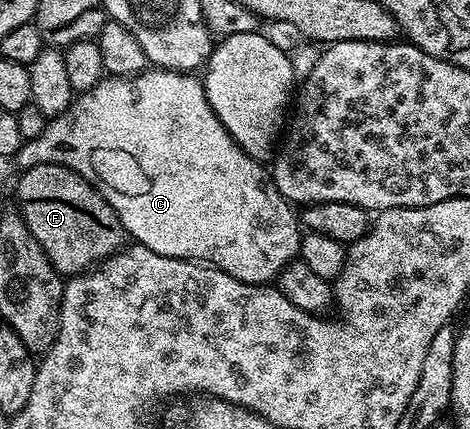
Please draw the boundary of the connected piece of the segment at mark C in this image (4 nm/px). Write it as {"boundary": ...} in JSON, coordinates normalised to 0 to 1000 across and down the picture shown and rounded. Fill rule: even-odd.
{"boundary":[[[321,159],[315,161],[311,168],[294,175],[285,186],[272,186],[268,182],[255,182],[251,177],[228,177],[221,179],[219,189],[206,193],[202,200],[202,207],[191,212],[189,228],[194,228],[194,240],[187,242],[185,249],[177,256],[177,268],[170,270],[168,277],[162,280],[162,284],[155,284],[155,291],[151,294],[151,312],[155,319],[160,319],[160,340],[164,345],[172,345],[172,359],[177,350],[177,359],[185,368],[194,368],[202,359],[202,368],[194,368],[185,378],[185,396],[179,394],[174,399],[174,410],[181,417],[183,424],[191,429],[194,436],[198,436],[202,443],[211,445],[211,455],[217,457],[217,462],[223,464],[223,469],[230,471],[232,478],[240,487],[245,487],[245,499],[251,503],[251,508],[257,513],[257,522],[262,524],[262,534],[270,538],[272,548],[294,571],[306,573],[309,578],[317,578],[326,587],[334,587],[343,597],[360,597],[362,601],[394,601],[400,606],[430,606],[434,613],[447,615],[451,620],[466,622],[468,629],[477,629],[481,639],[487,643],[496,643],[504,653],[513,653],[515,657],[526,657],[534,667],[557,667],[562,662],[577,662],[587,655],[600,641],[602,629],[615,613],[630,608],[632,594],[638,590],[640,583],[640,508],[634,497],[626,499],[621,473],[613,471],[609,462],[602,462],[598,457],[598,448],[589,436],[585,436],[583,422],[572,420],[572,406],[568,399],[568,406],[564,399],[560,399],[560,392],[555,392],[553,380],[545,378],[540,368],[532,368],[532,364],[519,354],[519,350],[506,340],[496,324],[491,324],[489,308],[483,305],[483,301],[470,291],[466,284],[466,275],[460,270],[460,266],[453,263],[449,256],[449,245],[438,238],[438,233],[423,238],[415,228],[404,228],[402,221],[396,219],[394,212],[381,210],[374,214],[374,219],[364,219],[364,200],[355,189],[362,186],[362,182],[368,182],[366,166],[349,163],[345,159]],[[543,452],[551,452],[551,462],[555,469],[560,469],[560,501],[553,503],[551,510],[543,517]],[[543,527],[547,534],[553,536],[560,548],[543,545]]]}

